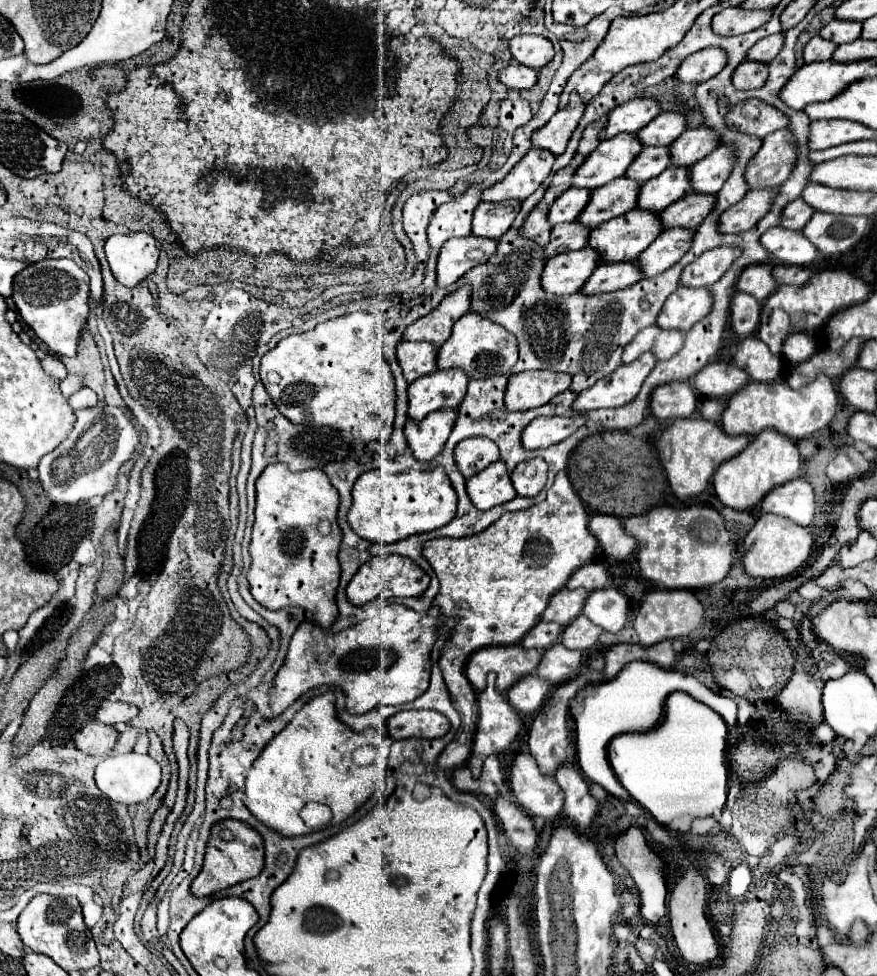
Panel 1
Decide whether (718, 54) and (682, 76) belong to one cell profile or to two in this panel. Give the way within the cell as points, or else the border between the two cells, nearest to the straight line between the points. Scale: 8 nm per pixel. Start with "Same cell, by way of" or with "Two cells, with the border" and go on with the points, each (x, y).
Same cell, by way of (699, 62)

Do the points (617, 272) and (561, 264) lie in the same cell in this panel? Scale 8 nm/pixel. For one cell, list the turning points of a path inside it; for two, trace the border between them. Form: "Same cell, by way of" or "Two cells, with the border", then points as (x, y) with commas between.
Two cells, with the border (580, 290), (585, 285), (585, 282), (590, 278), (590, 275), (594, 272), (594, 269), (596, 269), (596, 267), (599, 264)

